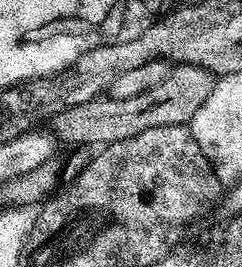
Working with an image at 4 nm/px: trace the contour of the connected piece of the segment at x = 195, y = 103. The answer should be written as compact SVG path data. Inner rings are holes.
M177 64L169 69L167 77L160 84L146 85L145 90L130 98L102 96L95 102L79 104L75 108L67 108L67 112L59 112L59 116L52 120L51 130L62 143L70 142L73 146L93 143L97 146L139 136L139 132L147 132L147 128L184 126L191 122L195 112L206 103L214 81L213 73L202 66Z

